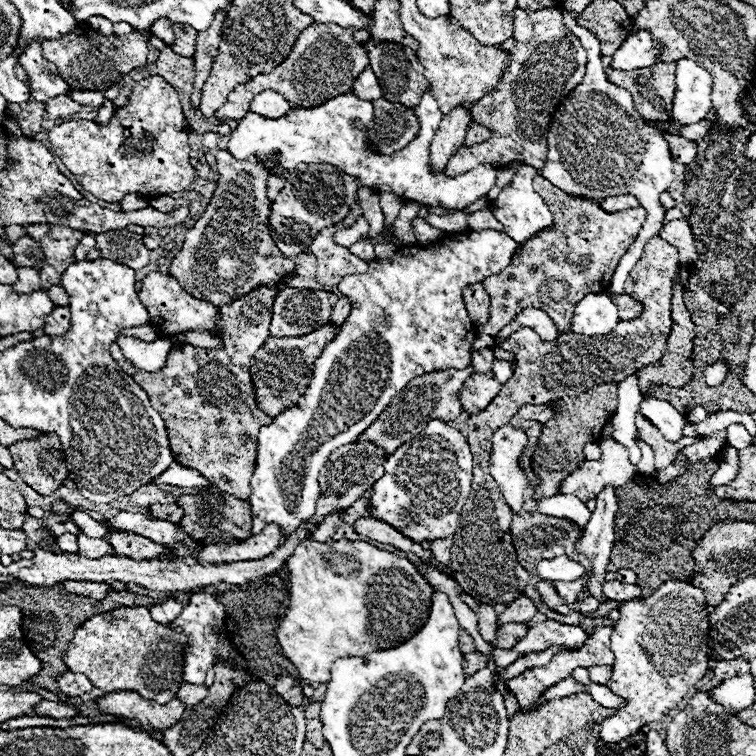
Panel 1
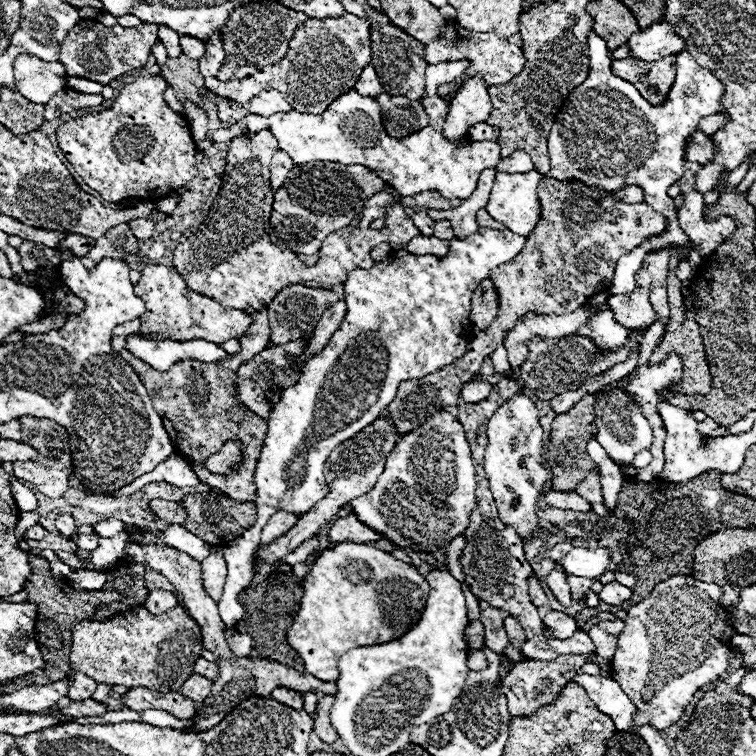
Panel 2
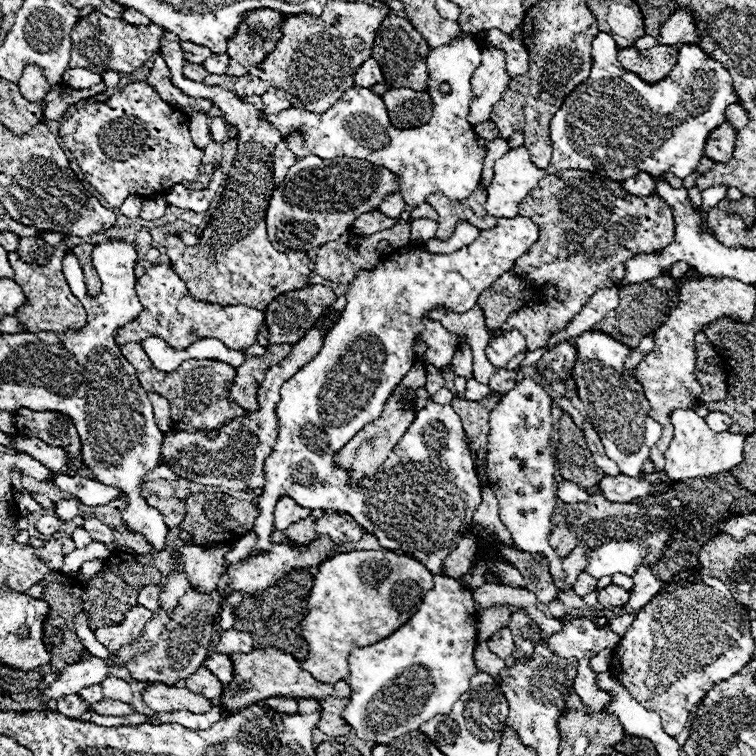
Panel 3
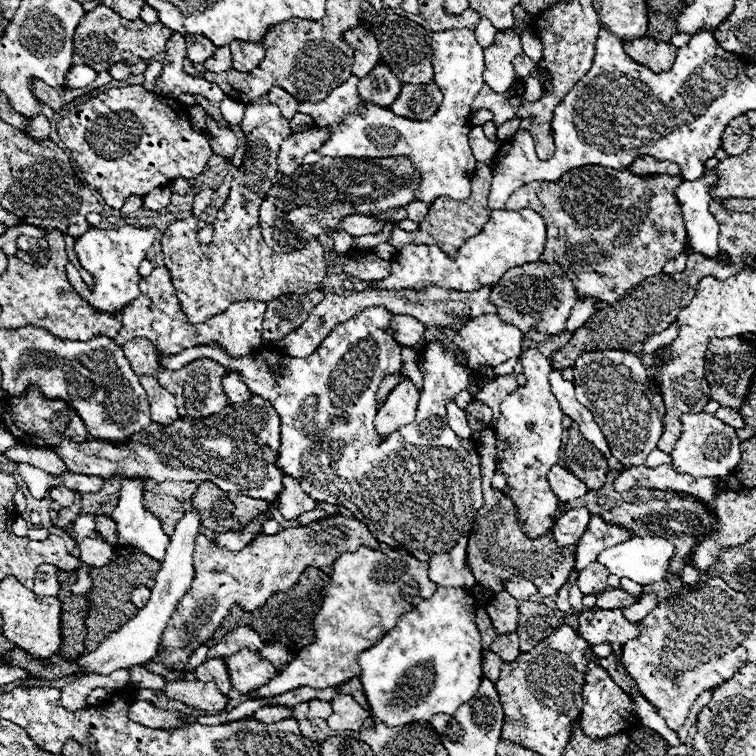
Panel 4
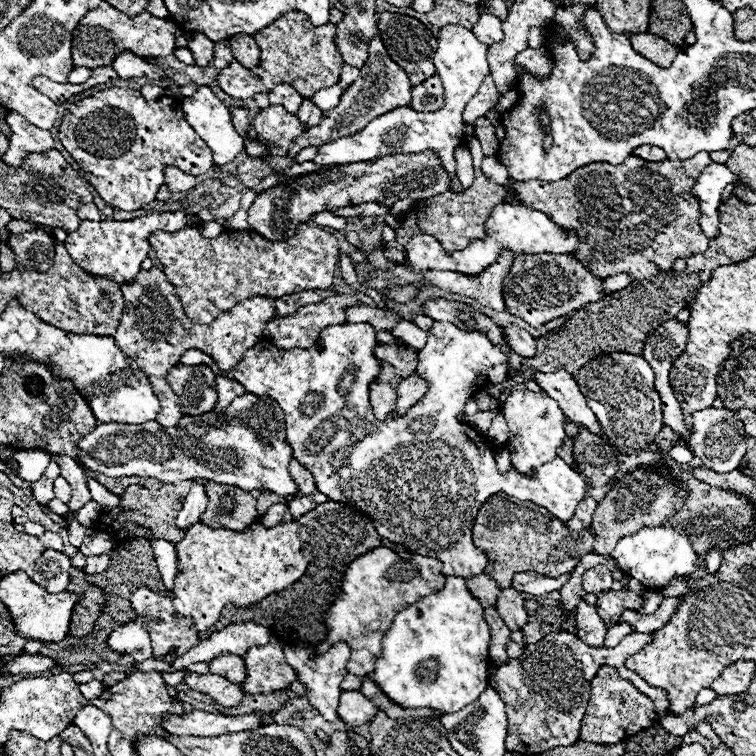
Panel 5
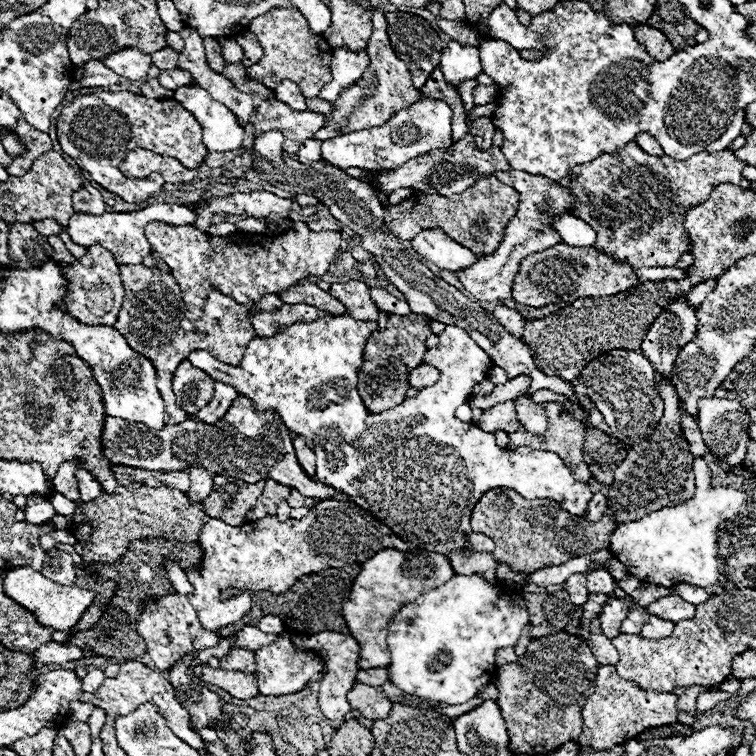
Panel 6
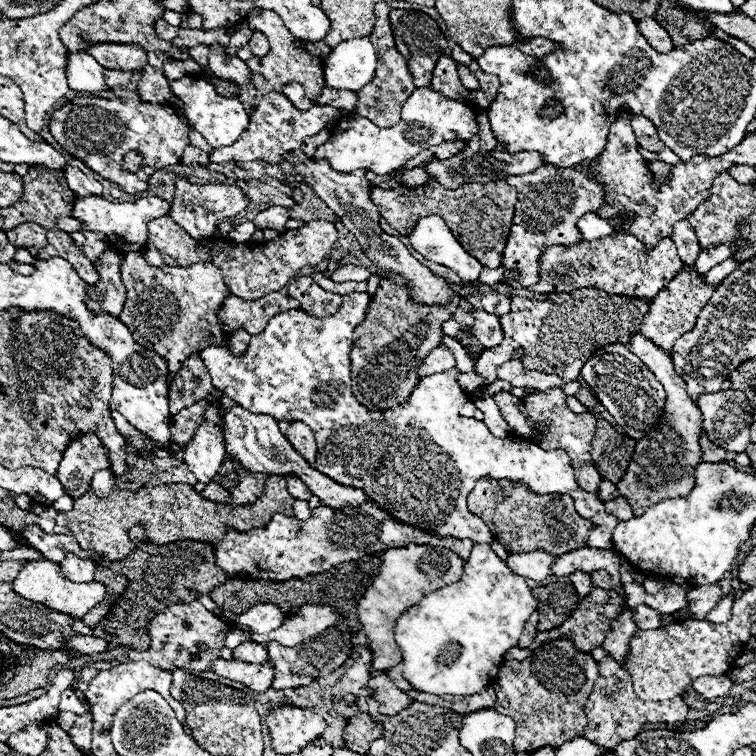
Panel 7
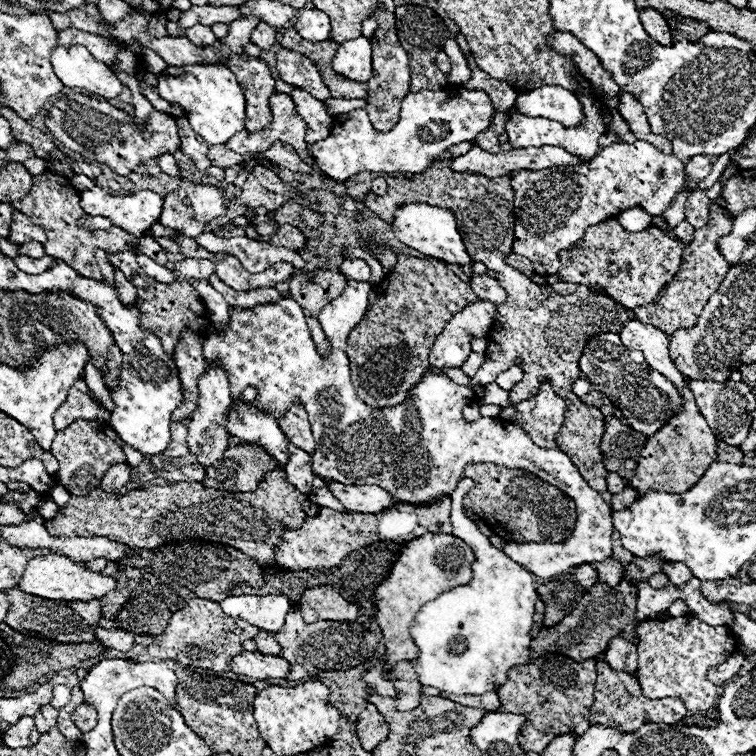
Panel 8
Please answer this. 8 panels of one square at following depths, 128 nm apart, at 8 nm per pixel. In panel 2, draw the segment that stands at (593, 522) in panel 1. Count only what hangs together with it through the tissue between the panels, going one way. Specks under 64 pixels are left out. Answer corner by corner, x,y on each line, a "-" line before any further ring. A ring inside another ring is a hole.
590,440
588,442
586,452
594,460
594,464
600,468
604,508
608,512
614,512
614,508
618,504
618,495
622,488
622,482
624,482
624,476
619,467
616,464
612,464
612,460
608,458
608,454
604,452
604,448
596,440

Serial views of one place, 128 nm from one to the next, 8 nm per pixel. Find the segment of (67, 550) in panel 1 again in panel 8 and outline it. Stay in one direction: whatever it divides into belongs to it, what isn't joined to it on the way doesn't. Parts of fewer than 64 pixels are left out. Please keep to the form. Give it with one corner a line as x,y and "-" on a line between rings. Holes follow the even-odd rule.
82,418
72,422
68,428
64,428
64,432
58,432
52,442
52,454
60,462
60,472
56,474
56,478
72,496
86,496
92,488
100,486
104,472
112,464
124,462
122,444
124,442
106,422
82,420

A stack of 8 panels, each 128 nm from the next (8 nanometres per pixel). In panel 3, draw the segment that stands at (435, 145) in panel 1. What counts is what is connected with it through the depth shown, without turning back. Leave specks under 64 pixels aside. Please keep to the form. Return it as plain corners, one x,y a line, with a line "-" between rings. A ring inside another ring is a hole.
484,50
480,68
476,68
472,76
472,100
470,100
470,112
466,120
476,126
480,122
490,120
492,106
500,100
504,88
508,88
510,76
506,74
502,50

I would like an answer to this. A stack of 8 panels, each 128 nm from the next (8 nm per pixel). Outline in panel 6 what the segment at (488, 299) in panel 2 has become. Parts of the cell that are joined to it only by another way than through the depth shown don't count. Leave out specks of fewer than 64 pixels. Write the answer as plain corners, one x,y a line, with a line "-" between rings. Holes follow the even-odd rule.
556,244
556,248
548,248
548,252
536,252
520,262
518,276
512,284
512,298
516,300
516,304
542,308
552,304
554,294
564,302
572,302
578,298
614,296
634,284
636,276
632,266
618,264
616,260
596,252
596,248
592,246
568,248
566,244

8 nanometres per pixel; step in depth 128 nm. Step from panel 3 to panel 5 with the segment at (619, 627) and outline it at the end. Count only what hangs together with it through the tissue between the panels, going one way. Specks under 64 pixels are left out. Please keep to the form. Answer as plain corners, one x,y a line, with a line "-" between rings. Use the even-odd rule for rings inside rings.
652,590
652,592
646,592
642,596
642,600
644,600
644,606
638,608
638,612
640,614
654,614
658,610
658,606
664,602
664,596
660,590

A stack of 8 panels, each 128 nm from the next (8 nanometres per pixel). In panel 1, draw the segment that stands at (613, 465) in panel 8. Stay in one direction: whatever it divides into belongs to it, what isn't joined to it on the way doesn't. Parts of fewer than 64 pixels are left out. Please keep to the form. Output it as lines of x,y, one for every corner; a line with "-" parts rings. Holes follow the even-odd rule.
602,384
576,398
564,398
558,402
554,400
548,404
554,410
554,418
542,426
542,434
540,434
534,454
532,454
532,464
536,464
540,470
536,474
536,478
538,478
538,486
534,490
536,500
558,494
562,478
568,476
568,472
572,472
572,468
578,468
580,460
586,460
584,446
588,442
600,440
604,422
606,422
606,418
612,416
612,412
616,410
616,404
618,404
616,384
608,384
608,386

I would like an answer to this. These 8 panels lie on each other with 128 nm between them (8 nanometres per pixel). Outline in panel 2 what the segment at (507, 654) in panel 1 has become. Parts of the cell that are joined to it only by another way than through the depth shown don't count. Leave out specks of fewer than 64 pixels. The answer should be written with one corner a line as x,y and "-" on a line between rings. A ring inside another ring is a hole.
550,610
550,612
542,618
542,622
544,622
544,628
546,628
546,634
544,634
544,636
548,636
548,638
566,640
566,638
570,638
570,636
578,630
574,618
566,616
566,614
562,614
562,612
554,612
554,610

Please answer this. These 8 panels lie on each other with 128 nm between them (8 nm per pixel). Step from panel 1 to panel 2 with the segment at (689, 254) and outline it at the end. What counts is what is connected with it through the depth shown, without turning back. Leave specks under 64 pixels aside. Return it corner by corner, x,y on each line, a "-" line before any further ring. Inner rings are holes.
688,194
688,200
684,198
684,206
678,212
678,224
688,236
688,242
694,246
700,246
700,256
708,256
714,252
714,248
734,232
734,220
732,218
718,218
714,222
706,222
702,218
702,200
690,200
690,196
702,196
702,194

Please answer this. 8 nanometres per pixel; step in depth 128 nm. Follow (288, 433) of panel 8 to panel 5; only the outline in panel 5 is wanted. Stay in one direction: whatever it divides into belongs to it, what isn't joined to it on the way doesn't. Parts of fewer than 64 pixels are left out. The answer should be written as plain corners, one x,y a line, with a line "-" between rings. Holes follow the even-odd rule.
292,460
292,464
290,464
290,474
292,474
292,480
296,482
296,486
298,486
298,494
296,496
310,496
310,494
316,494
316,484
314,484
314,480
312,480
312,474
306,470
306,468
302,468
296,460

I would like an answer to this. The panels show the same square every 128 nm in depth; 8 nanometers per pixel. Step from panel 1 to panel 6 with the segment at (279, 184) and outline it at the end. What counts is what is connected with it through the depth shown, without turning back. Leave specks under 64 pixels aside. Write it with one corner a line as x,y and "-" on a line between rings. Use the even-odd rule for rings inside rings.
376,10
372,14
372,24
374,24
374,32
368,40
368,70
362,74
362,78
348,86
338,100
332,102
332,112
326,114
326,122
324,126
314,132
312,138
316,140
330,140
354,130
364,130
370,126
378,126
384,124
384,120
388,120
388,116
392,116
394,112
398,112
404,106
412,106
418,100
418,90
412,86
412,78
408,72
408,66
396,58
396,54
392,52
390,40
388,40
388,32
386,32
386,18
382,10

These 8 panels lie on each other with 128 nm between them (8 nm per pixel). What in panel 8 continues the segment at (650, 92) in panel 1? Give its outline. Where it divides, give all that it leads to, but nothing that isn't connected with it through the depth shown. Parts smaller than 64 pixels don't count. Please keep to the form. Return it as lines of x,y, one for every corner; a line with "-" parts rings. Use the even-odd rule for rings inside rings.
642,10
640,12
640,22
644,26
644,30
662,46
670,46
672,44
672,34
670,34
670,28
664,20
664,16
658,12
658,10

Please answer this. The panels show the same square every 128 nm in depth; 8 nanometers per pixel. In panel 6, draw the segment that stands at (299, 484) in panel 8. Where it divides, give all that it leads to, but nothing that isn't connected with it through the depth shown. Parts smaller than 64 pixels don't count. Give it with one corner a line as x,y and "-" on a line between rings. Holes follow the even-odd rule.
290,490
290,498
286,500
290,504
290,508
312,508
316,506
316,502
320,502
320,498
308,498
308,496
302,496
298,490

